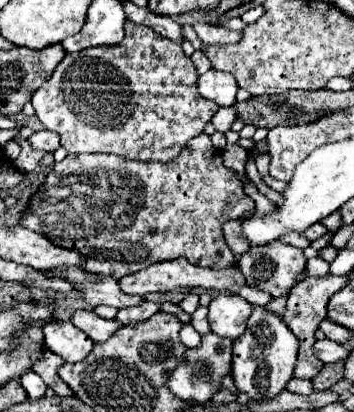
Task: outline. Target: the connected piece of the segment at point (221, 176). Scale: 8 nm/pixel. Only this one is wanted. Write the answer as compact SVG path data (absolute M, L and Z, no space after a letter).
M201 133L187 143L183 153L171 163L143 163L125 161L117 155L67 155L55 163L45 177L37 193L31 195L21 225L41 233L53 245L63 249L75 249L83 257L83 271L111 275L121 279L123 275L141 271L153 263L187 257L191 263L211 269L223 269L235 263L233 251L223 237L223 225L231 219L249 215L255 209L255 201L243 193L237 171L229 169L221 161L221 153L213 147L211 137Z

